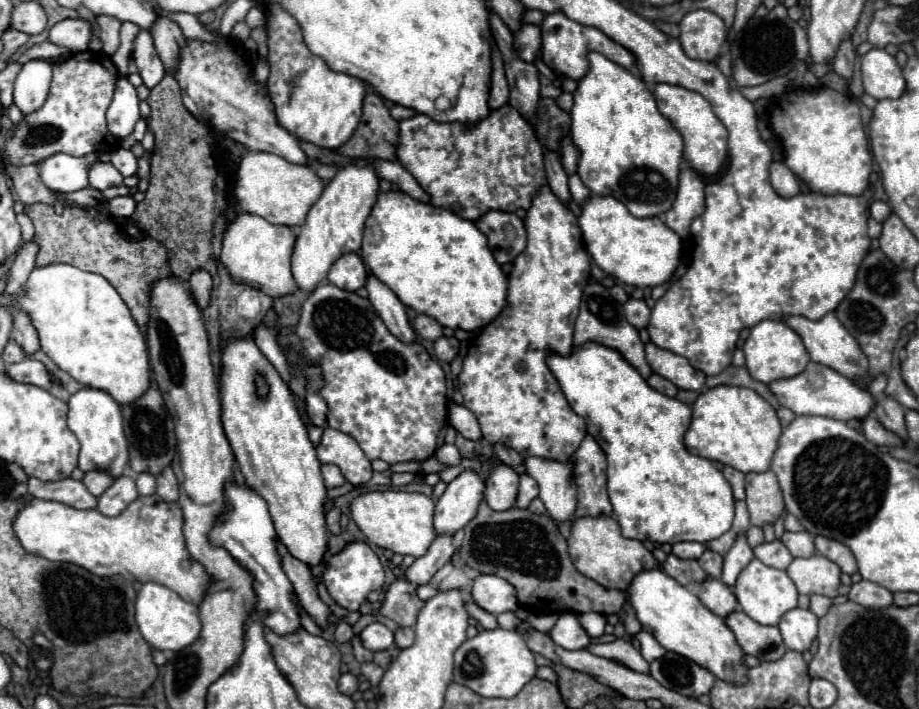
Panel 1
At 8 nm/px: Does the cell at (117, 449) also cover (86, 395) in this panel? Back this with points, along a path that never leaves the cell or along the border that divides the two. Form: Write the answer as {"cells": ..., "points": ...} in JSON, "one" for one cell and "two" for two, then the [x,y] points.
{"cells":"one","points":[[115,449],[88,419]]}

